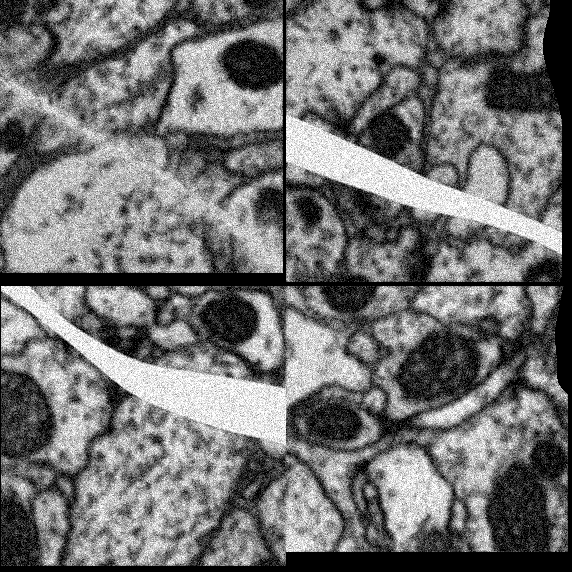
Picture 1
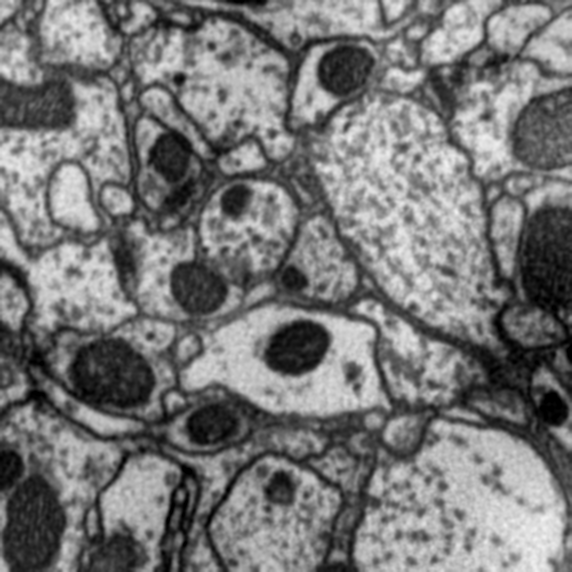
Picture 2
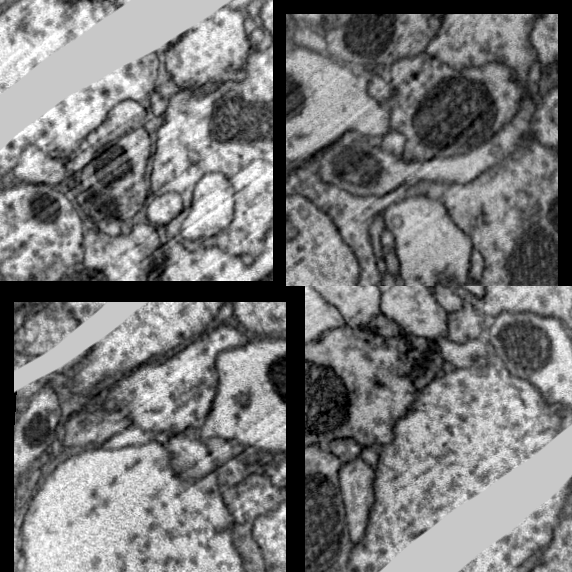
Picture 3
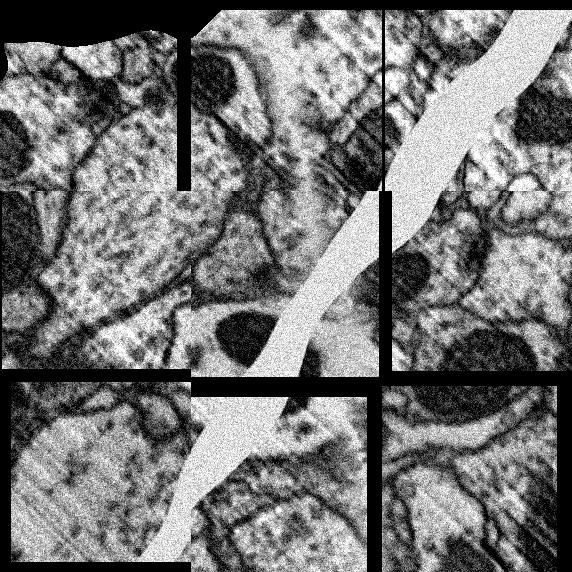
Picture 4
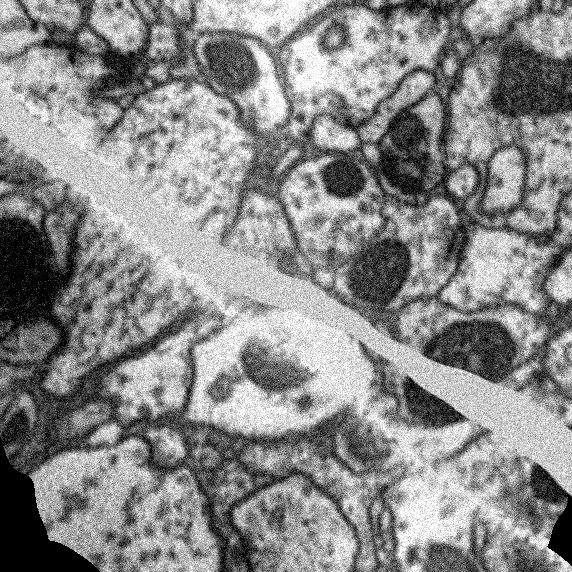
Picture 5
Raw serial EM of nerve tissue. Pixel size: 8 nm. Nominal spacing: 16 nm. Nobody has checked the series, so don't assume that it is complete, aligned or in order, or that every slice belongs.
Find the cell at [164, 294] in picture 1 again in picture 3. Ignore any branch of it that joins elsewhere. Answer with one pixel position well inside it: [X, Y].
[446, 298]

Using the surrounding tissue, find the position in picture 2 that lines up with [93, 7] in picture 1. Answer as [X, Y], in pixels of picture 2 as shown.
[457, 287]

